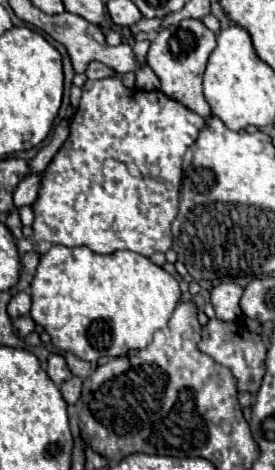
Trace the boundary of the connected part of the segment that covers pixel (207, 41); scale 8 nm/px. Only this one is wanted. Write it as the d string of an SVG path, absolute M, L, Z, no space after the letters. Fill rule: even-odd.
M191 18L191 20L183 20L159 32L147 52L147 64L159 76L161 92L181 102L183 106L191 108L203 118L213 116L207 100L203 98L203 72L205 72L209 54L215 50L215 44L217 44L217 36L209 28L205 28L201 20Z

